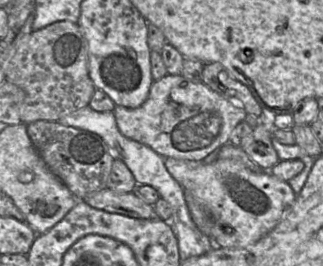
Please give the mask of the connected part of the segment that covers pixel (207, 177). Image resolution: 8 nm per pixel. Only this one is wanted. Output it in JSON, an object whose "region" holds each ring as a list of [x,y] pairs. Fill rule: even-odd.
{"region":[[[168,157],[164,159],[164,164],[169,174],[182,188],[189,190],[221,225],[215,225],[216,236],[212,239],[217,247],[245,248],[256,243],[277,226],[296,198],[296,194],[287,181],[278,179],[270,171],[252,172],[244,164],[234,159],[216,159],[212,162],[202,162]],[[224,227],[232,228],[231,232],[226,232]]]}

